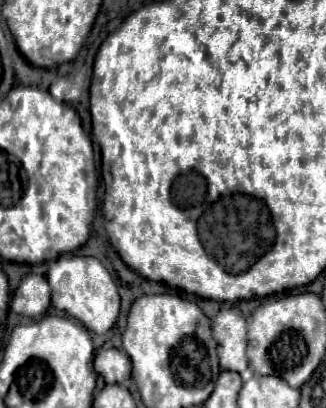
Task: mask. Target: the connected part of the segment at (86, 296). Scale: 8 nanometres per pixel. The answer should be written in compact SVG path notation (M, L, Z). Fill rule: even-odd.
M62 254L58 260L50 262L48 268L48 284L52 288L54 308L64 310L94 334L106 334L116 324L120 314L120 296L112 276L100 260L90 256Z

